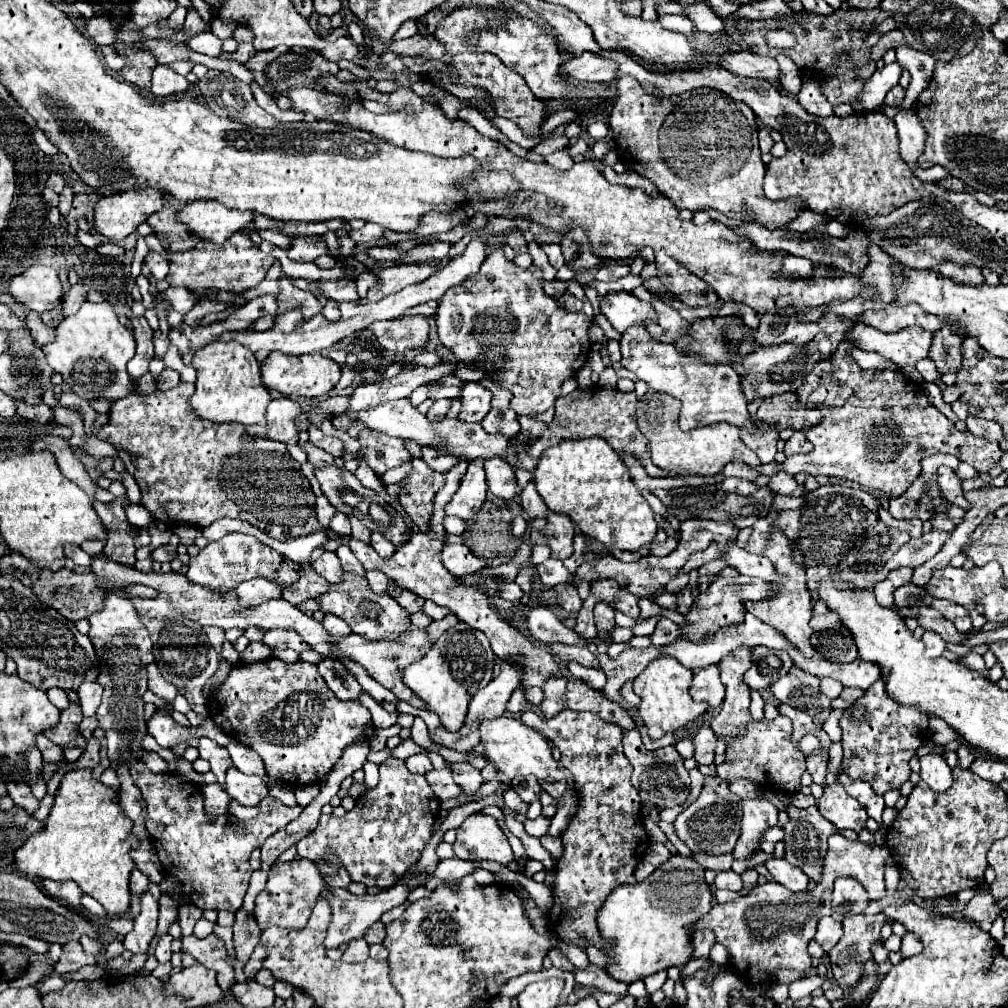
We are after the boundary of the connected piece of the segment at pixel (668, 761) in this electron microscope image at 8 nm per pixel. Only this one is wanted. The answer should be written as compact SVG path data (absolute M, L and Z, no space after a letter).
M625 730L623 734L623 746L625 746L625 756L633 766L633 776L631 776L631 784L639 790L639 796L643 802L651 802L657 808L675 808L685 804L687 796L689 796L689 772L683 766L683 758L679 756L679 752L675 750L675 746L667 746L667 750L655 750L649 752L637 730Z

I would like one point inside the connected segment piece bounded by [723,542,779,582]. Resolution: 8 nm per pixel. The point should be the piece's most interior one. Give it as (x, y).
(749, 564)

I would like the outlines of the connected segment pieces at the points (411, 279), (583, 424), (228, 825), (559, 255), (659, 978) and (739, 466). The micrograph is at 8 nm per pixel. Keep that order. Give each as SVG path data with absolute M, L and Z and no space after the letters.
M409 264L409 266L397 266L397 268L387 268L377 272L379 282L369 290L367 300L369 302L377 302L389 294L395 294L399 290L403 290L409 284L417 284L427 280L437 268L435 266L417 266L417 264Z
M587 388L587 390L575 390L567 396L559 396L557 414L550 424L543 424L529 416L519 416L521 432L527 432L531 436L531 442L527 448L521 450L517 468L525 468L533 472L543 450L567 438L599 436L599 438L605 438L617 452L631 452L631 454L639 454L641 450L647 452L647 442L639 442L639 440L645 440L645 436L639 432L635 422L635 404L637 404L635 392L625 394L625 392L607 390L607 388Z
M141 760L131 768L135 784L141 788L143 800L147 804L145 828L155 842L155 850L167 874L175 876L181 882L183 894L167 896L159 900L159 926L157 934L165 936L169 926L177 922L177 910L183 902L193 902L197 908L215 908L237 912L243 904L243 896L249 888L249 878L253 868L249 866L249 856L255 848L261 848L263 842L293 822L303 808L301 806L283 806L275 798L263 800L259 804L259 816L253 820L237 820L231 814L219 816L215 822L209 822L203 810L203 798L195 784L185 782L175 774L155 774Z
M544 244L541 246L548 257L549 263L555 268L559 269L566 264L560 245L558 244Z
M663 970L663 972L657 972L657 974L651 974L649 978L645 978L643 982L645 982L645 988L647 988L647 994L651 996L655 990L659 990L661 986L663 986L663 982L667 980L667 972Z
M731 462L723 468L725 476L739 476L739 478L747 478L747 480L755 480L761 472L757 472L755 468L743 464L743 462Z

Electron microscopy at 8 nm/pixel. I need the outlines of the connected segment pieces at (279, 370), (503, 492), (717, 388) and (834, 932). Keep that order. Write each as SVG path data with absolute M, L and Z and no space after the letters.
M271 352L261 364L261 380L265 388L277 390L283 396L293 396L293 398L319 398L335 388L339 376L341 376L341 366L323 354L289 356L281 352Z
M489 458L485 460L485 472L487 472L489 492L495 494L497 498L513 500L519 494L515 472L507 462L499 458Z
M631 326L619 340L621 344L621 364L635 372L649 388L655 392L667 392L683 402L679 426L681 430L693 430L697 426L707 426L715 422L729 422L735 426L747 426L749 430L757 430L751 424L747 412L747 400L741 392L739 376L729 364L707 364L697 356L687 356L677 350L675 344L657 342L649 336L643 326Z
M823 916L817 924L817 934L815 934L815 942L821 944L821 948L825 952L829 952L841 938L841 922L833 920L831 916Z

